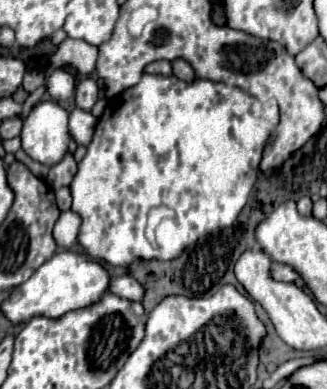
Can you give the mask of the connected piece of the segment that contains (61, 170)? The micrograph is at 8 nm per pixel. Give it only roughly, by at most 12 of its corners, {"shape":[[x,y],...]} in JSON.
{"shape":[[68,153],[50,167],[46,183],[54,189],[70,185],[76,173],[74,155]]}

